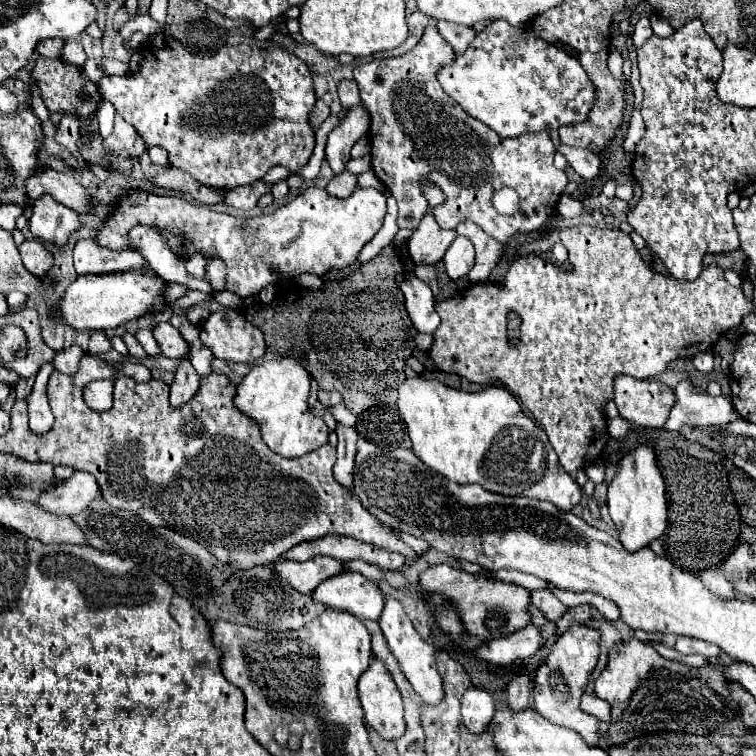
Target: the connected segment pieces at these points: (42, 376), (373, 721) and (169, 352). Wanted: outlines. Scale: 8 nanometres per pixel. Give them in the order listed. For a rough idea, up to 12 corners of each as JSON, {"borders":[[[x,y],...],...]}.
{"borders":[[[43,364],[29,396],[29,428],[45,434],[53,414],[45,386],[55,366]],[[379,658],[357,690],[381,738],[405,730],[401,692]],[[169,322],[153,328],[161,354],[181,358],[187,354],[185,340]]]}

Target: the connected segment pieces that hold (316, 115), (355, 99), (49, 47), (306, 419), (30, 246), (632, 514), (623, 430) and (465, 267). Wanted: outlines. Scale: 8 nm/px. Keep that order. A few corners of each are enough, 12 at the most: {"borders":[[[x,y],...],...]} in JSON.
{"borders":[[[317,100],[309,114],[311,126],[317,130],[329,116],[329,106]],[[341,80],[337,94],[343,108],[361,100],[355,80]],[[41,40],[35,50],[45,58],[61,56],[61,40]],[[301,358],[265,360],[235,404],[265,444],[299,458],[327,442]],[[39,240],[19,246],[21,260],[33,276],[43,278],[55,254]],[[649,444],[619,460],[607,506],[625,550],[667,526],[665,482]],[[623,418],[607,422],[609,434],[621,438],[629,432],[631,424]],[[457,236],[445,252],[449,280],[465,278],[475,266],[473,244]]]}

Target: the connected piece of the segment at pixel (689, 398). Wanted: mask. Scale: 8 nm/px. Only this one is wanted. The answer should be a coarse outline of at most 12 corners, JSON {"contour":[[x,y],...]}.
{"contour":[[691,380],[675,388],[677,406],[665,424],[723,428],[739,420],[725,396]]}

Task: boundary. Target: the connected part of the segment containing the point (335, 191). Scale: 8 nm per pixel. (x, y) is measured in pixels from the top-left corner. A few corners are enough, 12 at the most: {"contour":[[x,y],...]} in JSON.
{"contour":[[349,172],[333,176],[327,192],[349,198],[357,188],[357,176]]}

